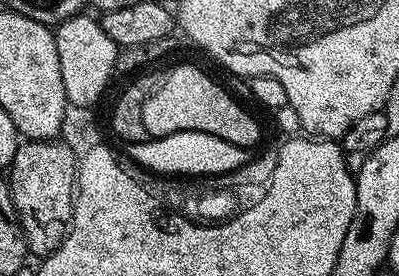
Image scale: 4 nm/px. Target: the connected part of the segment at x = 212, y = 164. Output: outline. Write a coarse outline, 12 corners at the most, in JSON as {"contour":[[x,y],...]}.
{"contour":[[199,132],[147,138],[130,160],[179,178],[225,177],[247,149]]}

